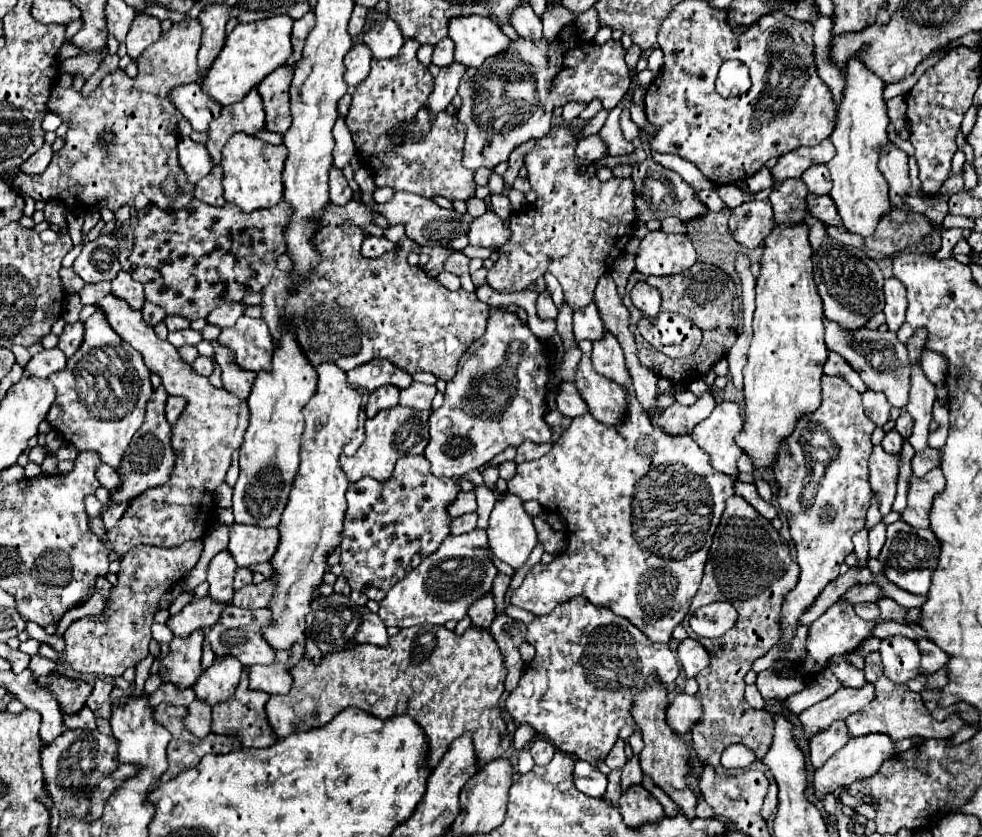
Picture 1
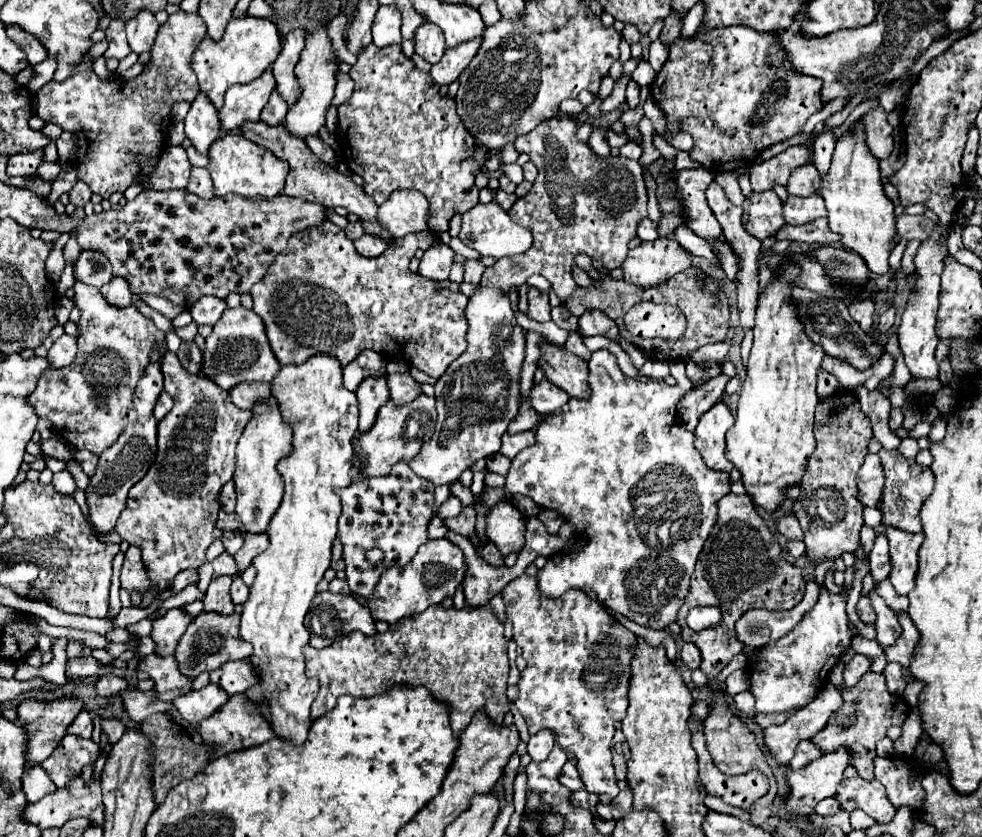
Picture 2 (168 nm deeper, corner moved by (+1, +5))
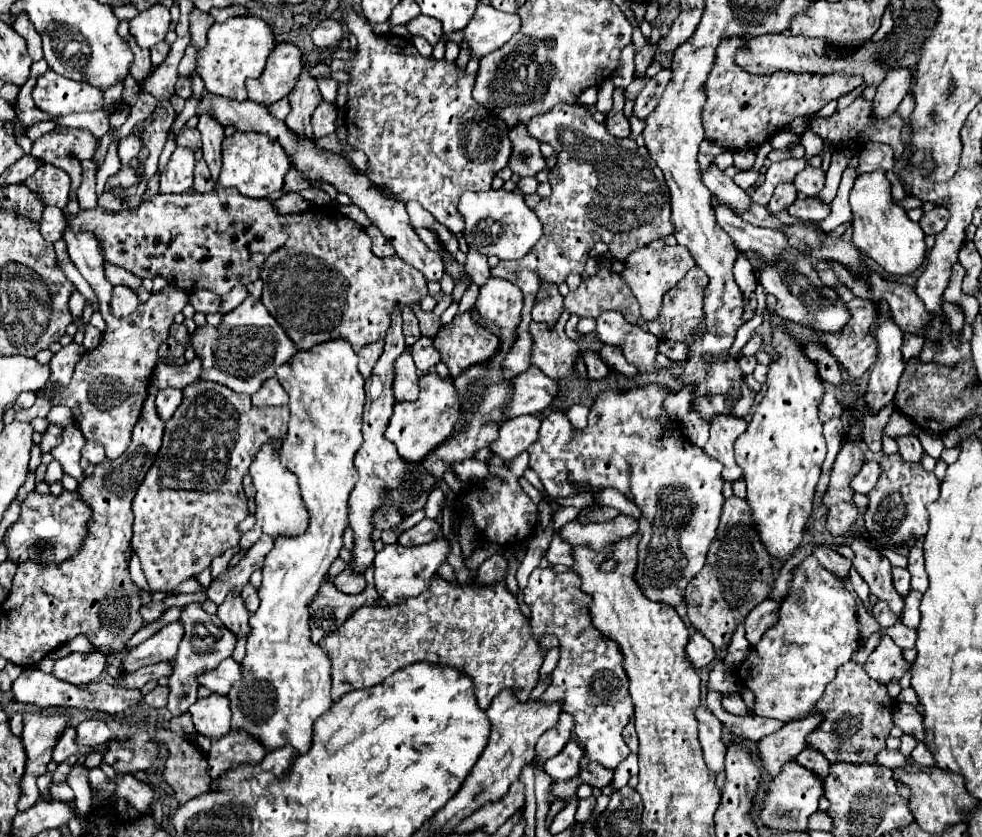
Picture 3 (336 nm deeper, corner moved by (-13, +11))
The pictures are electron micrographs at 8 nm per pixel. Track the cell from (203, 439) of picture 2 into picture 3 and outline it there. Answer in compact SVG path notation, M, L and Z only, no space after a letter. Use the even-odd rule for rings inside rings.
M197 381L189 387L183 389L183 403L179 405L179 409L175 411L175 415L165 423L165 433L163 433L163 445L159 449L159 455L153 463L153 467L147 471L143 483L139 485L137 493L135 493L135 501L133 501L133 539L131 539L131 547L133 551L139 555L141 559L141 567L145 573L145 579L149 583L149 591L173 591L179 583L183 583L185 579L199 575L203 569L207 569L211 565L211 559L225 553L229 547L237 547L239 539L241 539L241 531L239 531L239 523L249 515L247 511L247 497L243 493L243 477L249 473L249 465L253 463L255 455L259 453L259 449L269 441L269 439L283 439L287 433L287 421L289 421L289 407L255 407L251 403L249 395L237 395L235 391L219 385L219 383L209 383L209 381Z

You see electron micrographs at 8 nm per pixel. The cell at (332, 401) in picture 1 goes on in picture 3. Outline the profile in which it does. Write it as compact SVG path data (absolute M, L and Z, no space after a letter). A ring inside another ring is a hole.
M331 339L327 343L319 343L319 347L311 347L311 351L297 351L289 363L283 363L281 367L277 367L277 379L281 383L281 387L289 393L289 409L291 409L291 417L289 417L289 431L283 439L283 445L281 445L281 453L279 453L279 459L281 459L281 465L285 469L289 469L291 473L297 475L299 479L299 487L301 487L301 497L307 505L307 511L309 511L309 527L303 535L297 535L297 537L277 537L275 539L275 547L271 549L271 553L265 557L265 565L263 565L263 581L261 581L261 587L257 591L259 595L259 609L255 615L251 615L249 623L251 623L251 637L247 639L247 653L245 653L245 659L241 661L243 665L243 677L241 677L241 689L245 691L229 691L227 693L227 699L231 703L231 729L243 729L245 733L249 733L251 737L259 739L259 743L263 743L265 747L265 753L269 751L275 751L279 747L287 747L291 745L295 749L297 755L303 755L309 751L311 747L311 737L313 737L313 723L329 711L329 707L333 705L333 699L331 699L331 661L327 659L325 651L319 647L319 645L313 645L311 639L309 639L309 607L307 603L315 597L315 593L319 591L321 587L321 581L325 579L327 571L329 571L329 565L333 563L333 559L339 555L339 549L343 547L343 531L345 527L349 525L347 521L347 515L349 515L349 507L347 507L347 499L349 499L349 493L351 489L355 487L355 481L357 481L357 471L355 471L355 465L353 465L353 457L355 457L355 451L361 447L363 443L363 437L361 437L361 417L363 417L363 399L365 399L365 379L361 377L359 369L357 369L357 355L355 351L351 349L351 345L345 341L345 339Z

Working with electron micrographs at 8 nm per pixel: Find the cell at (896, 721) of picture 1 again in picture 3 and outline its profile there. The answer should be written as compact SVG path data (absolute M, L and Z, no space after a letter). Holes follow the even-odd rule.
M849 661L839 667L837 677L827 685L819 707L813 711L823 715L823 723L807 735L807 747L823 753L829 763L875 763L875 755L885 749L885 739L893 727L893 707L895 701L891 701L887 689L871 679L861 665Z

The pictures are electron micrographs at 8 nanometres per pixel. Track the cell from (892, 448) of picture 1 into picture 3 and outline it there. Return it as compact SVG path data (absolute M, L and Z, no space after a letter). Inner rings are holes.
M899 453L883 455L879 467L879 483L875 485L875 491L867 495L869 505L863 513L865 529L869 531L869 541L875 547L891 547L891 543L895 547L901 547L927 533L927 505L939 499L939 481L933 473L923 471L921 463L903 463Z

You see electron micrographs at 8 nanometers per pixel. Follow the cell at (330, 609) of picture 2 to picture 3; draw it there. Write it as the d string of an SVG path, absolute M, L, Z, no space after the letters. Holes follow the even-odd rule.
M323 579L321 589L317 591L315 599L309 603L309 627L311 627L311 641L319 643L329 633L341 629L345 619L363 605L377 605L379 595L373 583L367 583L363 593L347 595L335 589L329 579Z

